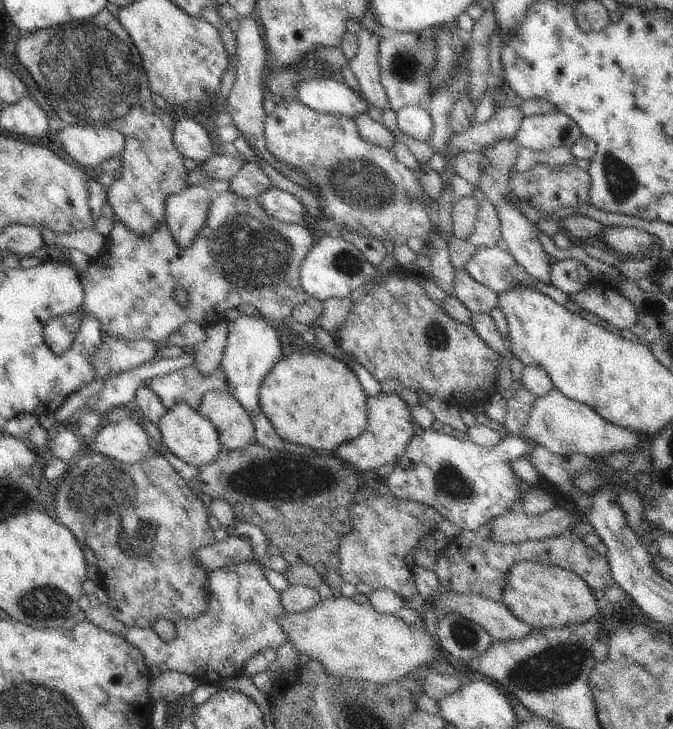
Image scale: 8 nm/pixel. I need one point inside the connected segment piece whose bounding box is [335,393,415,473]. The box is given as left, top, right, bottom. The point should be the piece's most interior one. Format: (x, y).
(389, 430)

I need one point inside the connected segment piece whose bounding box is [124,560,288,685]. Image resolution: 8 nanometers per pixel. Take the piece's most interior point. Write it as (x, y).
(243, 610)

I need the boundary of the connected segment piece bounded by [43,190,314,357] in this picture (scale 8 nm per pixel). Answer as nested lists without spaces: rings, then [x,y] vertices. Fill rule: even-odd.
[[[230,190],[213,195],[206,223],[189,248],[181,248],[175,242],[166,223],[161,223],[153,233],[140,237],[116,220],[105,238],[104,247],[79,276],[84,292],[80,310],[52,318],[44,328],[44,341],[56,356],[65,355],[85,317],[96,318],[104,333],[112,337],[126,341],[149,339],[154,342],[168,341],[174,332],[187,324],[197,323],[206,328],[220,321],[228,321],[226,312],[238,309],[242,304],[250,304],[258,309],[266,321],[292,319],[294,308],[310,298],[302,289],[299,273],[313,244],[314,238],[308,224],[280,223],[265,214],[257,198],[244,199]],[[178,288],[188,293],[187,306],[180,306],[176,302]]]

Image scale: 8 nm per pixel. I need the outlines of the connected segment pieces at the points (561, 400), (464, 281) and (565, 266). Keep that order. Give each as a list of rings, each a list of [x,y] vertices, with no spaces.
[[[556,388],[537,398],[520,438],[529,445],[541,445],[556,455],[585,455],[592,460],[614,452],[632,452],[639,442],[638,432],[604,421],[587,405],[565,398]]]
[[[455,270],[455,275],[453,295],[470,310],[470,313],[490,313],[499,306],[498,295],[477,282],[467,271]]]
[[[562,260],[551,266],[551,284],[565,294],[577,294],[595,281],[596,276],[576,260]]]

